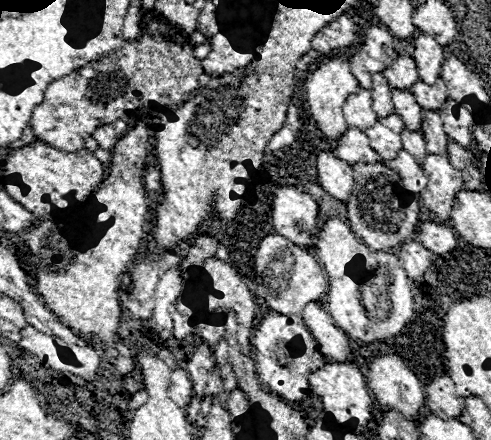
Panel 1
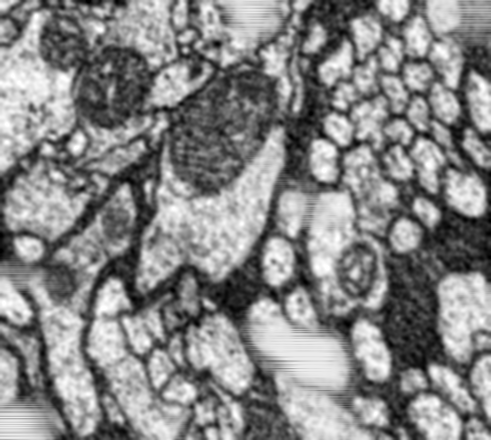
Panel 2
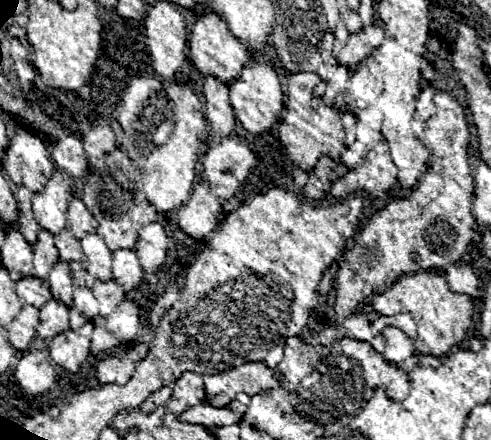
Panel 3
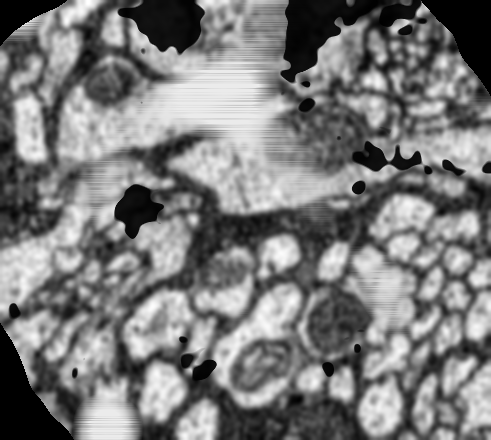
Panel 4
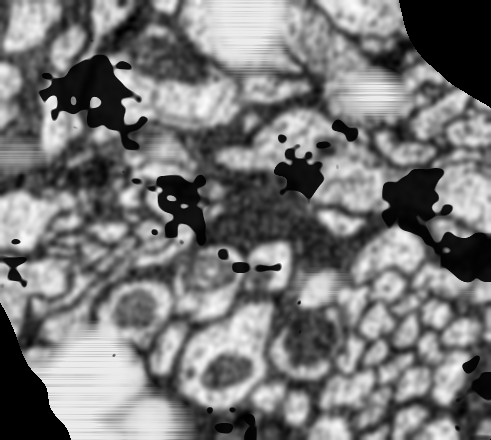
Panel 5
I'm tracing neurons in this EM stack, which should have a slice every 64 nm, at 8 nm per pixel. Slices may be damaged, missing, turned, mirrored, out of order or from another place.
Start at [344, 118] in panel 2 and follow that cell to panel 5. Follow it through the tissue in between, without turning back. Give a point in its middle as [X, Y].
[350, 301]

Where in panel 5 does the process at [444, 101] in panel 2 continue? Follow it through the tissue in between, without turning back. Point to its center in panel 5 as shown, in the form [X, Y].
[414, 385]

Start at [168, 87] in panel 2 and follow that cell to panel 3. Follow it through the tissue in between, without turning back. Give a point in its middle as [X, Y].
[252, 377]

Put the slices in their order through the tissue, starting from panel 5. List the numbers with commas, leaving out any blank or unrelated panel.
5, 1, 4, 3, 2

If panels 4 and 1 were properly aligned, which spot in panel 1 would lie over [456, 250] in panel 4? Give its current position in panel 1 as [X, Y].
[390, 64]

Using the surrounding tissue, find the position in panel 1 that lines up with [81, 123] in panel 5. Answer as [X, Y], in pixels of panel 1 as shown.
[94, 336]

